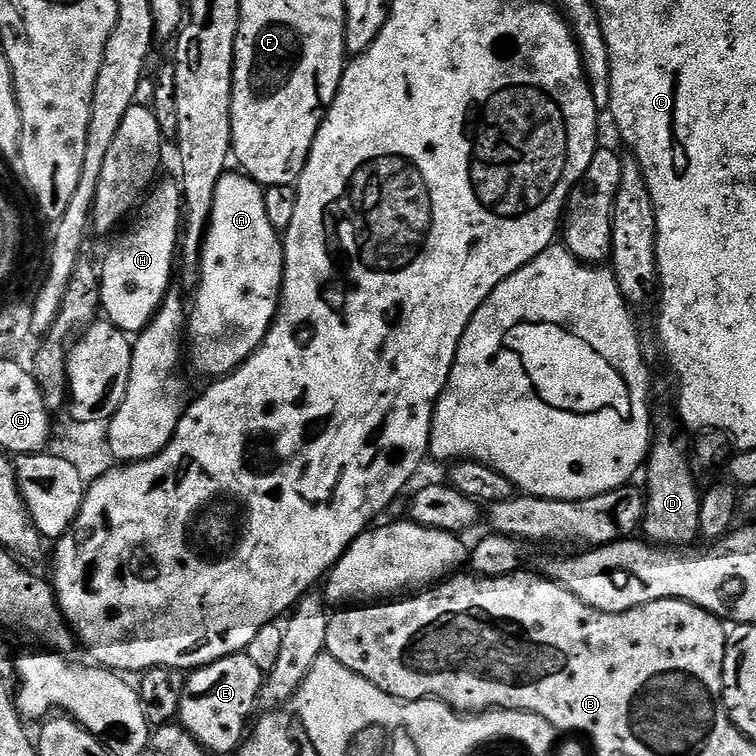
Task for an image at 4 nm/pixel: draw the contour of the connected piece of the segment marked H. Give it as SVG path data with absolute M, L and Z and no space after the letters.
M176 182L159 184L151 189L142 207L135 213L131 221L132 229L109 250L104 268L102 264L99 269L100 307L103 315L125 334L144 331L173 283L172 263L177 263L182 235L181 185Z

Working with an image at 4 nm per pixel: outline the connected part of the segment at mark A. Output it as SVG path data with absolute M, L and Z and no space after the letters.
M228 170L217 183L213 208L200 252L200 283L194 289L196 301L191 301L186 316L186 356L207 378L230 375L245 364L272 329L272 320L280 306L280 288L284 284L284 245L281 233L270 226L266 218L266 198L260 183L243 171Z

